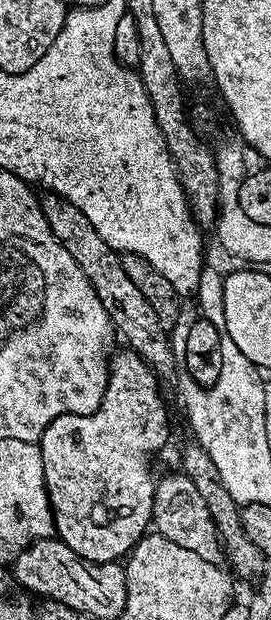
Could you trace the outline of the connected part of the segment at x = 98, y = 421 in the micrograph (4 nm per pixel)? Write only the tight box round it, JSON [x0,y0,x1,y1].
[38,393,168,562]

